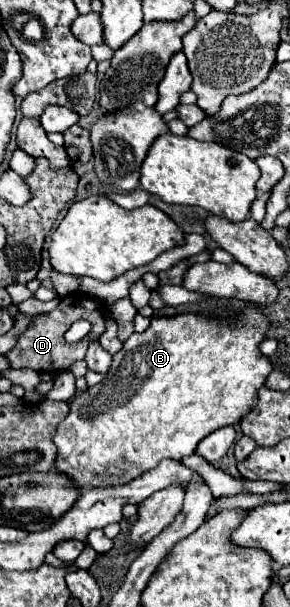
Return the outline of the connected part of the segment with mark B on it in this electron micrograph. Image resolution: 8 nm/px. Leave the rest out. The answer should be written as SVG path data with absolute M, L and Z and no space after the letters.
M245 303L245 307L239 313L229 315L229 317L211 317L211 315L199 315L199 313L181 313L181 315L173 315L173 317L153 317L151 325L147 327L147 331L133 333L123 343L123 349L113 355L111 369L103 377L101 385L97 383L97 385L89 387L85 393L79 393L73 401L69 401L69 409L71 411L61 421L61 425L57 427L57 433L55 433L55 445L59 449L57 451L57 463L55 463L57 469L61 473L69 475L77 483L77 487L81 487L81 489L87 489L87 487L109 487L109 485L123 485L123 483L133 481L141 473L145 473L149 469L155 469L161 459L167 459L167 457L169 459L183 459L185 455L195 453L195 449L197 449L201 439L205 439L215 429L239 423L257 405L257 393L263 387L265 377L269 375L269 369L271 369L271 361L259 349L259 345L267 339L269 327L271 327L271 321L253 303Z

